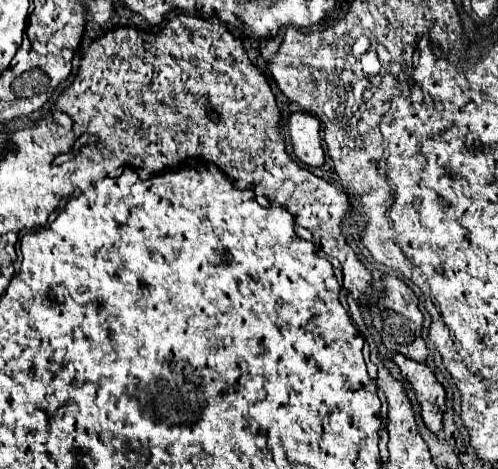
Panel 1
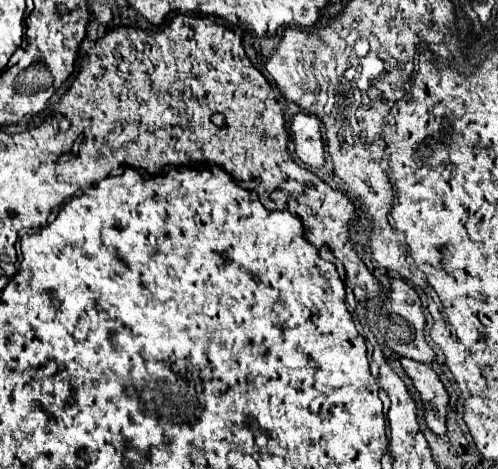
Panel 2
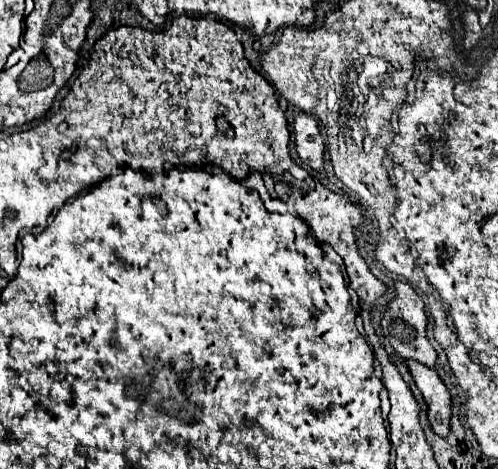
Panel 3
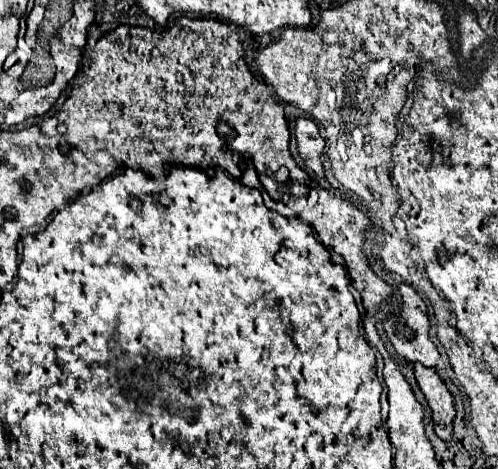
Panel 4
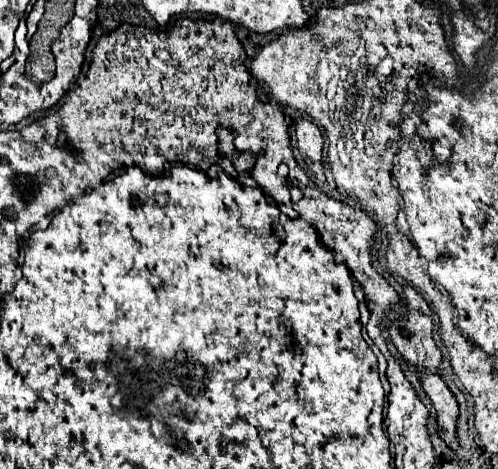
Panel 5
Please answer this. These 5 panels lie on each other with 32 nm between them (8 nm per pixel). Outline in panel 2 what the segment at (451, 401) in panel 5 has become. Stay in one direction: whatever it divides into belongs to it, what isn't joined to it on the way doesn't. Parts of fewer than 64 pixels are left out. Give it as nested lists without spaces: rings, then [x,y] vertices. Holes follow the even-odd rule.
[[[398,358],[404,372],[410,376],[414,382],[414,388],[420,392],[422,404],[424,404],[424,420],[428,428],[434,434],[444,434],[446,432],[446,410],[448,410],[448,394],[438,380],[436,372],[416,360],[410,358]]]

